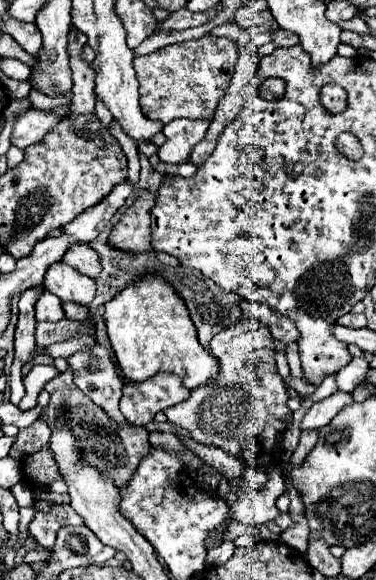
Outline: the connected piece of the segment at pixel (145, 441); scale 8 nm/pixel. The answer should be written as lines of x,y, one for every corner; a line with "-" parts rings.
59,374
49,384
45,384
45,390
51,394
51,402
45,406
41,418
45,418
49,426
55,424
55,404
59,404
59,400
67,400
67,404
75,408
75,436
83,440
83,450
89,464
95,464
105,476
111,476
117,486
125,488
133,478
139,462
151,452
149,432
133,424
123,424
123,428
119,428
119,424
107,420
107,414
101,408
95,408
95,404
91,404
91,400
87,400
83,392
79,392
79,388
73,384
73,374

